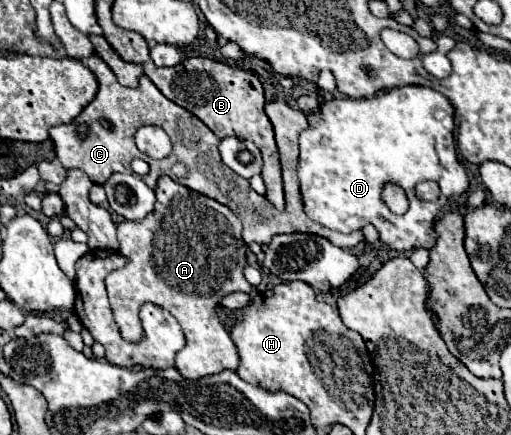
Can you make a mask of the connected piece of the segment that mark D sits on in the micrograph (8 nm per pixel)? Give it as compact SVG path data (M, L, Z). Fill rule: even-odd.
M400 86L392 88L374 98L340 98L324 102L320 114L308 116L308 128L300 134L300 162L298 162L298 180L300 194L304 202L304 212L310 220L338 230L352 232L362 228L364 224L374 224L380 232L380 240L394 250L410 250L410 248L426 248L430 250L436 242L434 232L434 214L440 212L448 202L459 201L462 194L468 193L468 176L463 164L460 164L452 134L456 128L456 110L452 102L426 86ZM422 180L434 180L440 186L440 197L435 202L422 202L415 197L415 186ZM392 182L404 188L410 208L406 214L394 214L384 198L380 198L384 184Z

